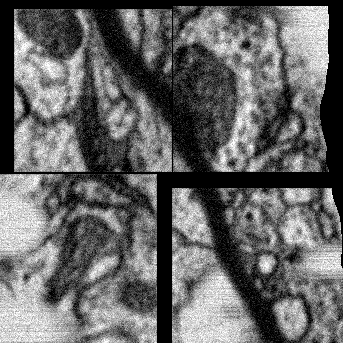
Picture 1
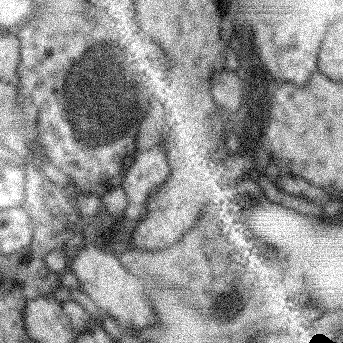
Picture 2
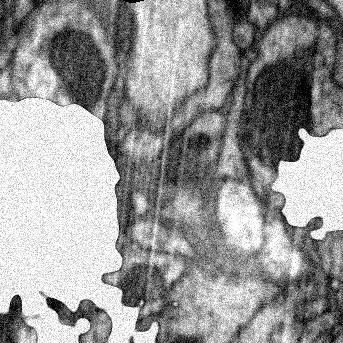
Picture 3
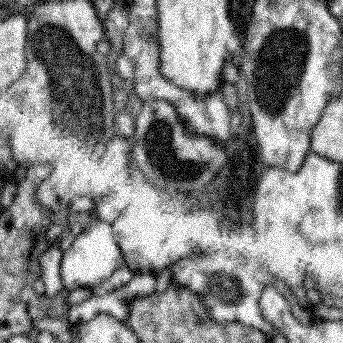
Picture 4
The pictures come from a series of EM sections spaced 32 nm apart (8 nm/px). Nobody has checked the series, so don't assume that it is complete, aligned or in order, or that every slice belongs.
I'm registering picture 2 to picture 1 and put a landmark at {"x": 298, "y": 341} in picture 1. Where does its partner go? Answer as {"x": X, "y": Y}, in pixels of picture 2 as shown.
{"x": 35, "y": 342}

